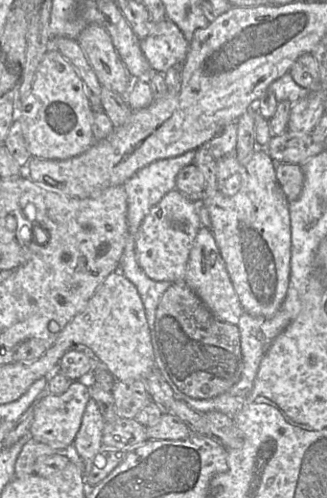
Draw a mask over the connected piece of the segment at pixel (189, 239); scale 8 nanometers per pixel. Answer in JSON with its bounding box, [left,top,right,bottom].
[135,188,201,281]

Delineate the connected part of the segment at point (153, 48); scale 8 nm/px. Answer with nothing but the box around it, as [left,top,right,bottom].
[140,18,189,73]

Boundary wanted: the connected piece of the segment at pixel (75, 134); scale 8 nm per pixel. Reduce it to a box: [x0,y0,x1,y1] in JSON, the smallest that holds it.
[19,50,94,160]

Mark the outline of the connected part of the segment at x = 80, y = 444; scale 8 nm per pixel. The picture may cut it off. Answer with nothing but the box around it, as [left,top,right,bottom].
[70,398,105,482]

